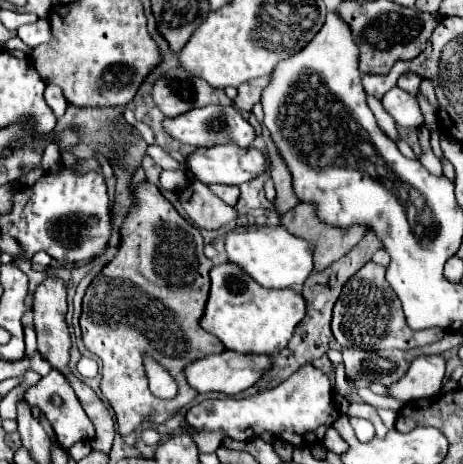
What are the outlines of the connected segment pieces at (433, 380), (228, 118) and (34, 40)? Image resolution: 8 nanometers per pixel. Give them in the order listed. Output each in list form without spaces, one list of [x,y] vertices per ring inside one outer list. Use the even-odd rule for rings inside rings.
[[[422,355],[416,357],[408,369],[408,373],[396,383],[390,385],[388,391],[392,397],[402,401],[416,401],[434,397],[442,389],[442,379],[446,373],[446,361],[440,355]]]
[[[208,105],[208,107],[192,109],[176,119],[166,119],[164,129],[180,143],[188,143],[194,147],[214,147],[214,145],[222,145],[222,143],[236,143],[238,147],[250,147],[252,141],[256,139],[254,127],[232,105],[230,107]]]
[[[38,19],[36,23],[32,25],[24,25],[18,29],[18,37],[30,47],[38,47],[40,43],[48,43],[52,39],[52,33],[50,33],[50,25],[46,19]]]

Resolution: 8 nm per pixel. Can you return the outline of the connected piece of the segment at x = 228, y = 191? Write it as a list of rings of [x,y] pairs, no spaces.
[[[210,185],[210,191],[220,197],[226,205],[236,205],[240,189],[238,187],[228,187],[228,185]]]

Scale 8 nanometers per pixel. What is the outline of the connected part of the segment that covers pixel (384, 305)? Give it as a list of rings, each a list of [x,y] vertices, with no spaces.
[[[368,261],[362,269],[358,269],[342,287],[342,293],[334,305],[332,317],[332,335],[342,347],[362,349],[362,351],[378,351],[378,349],[412,349],[420,345],[434,343],[444,337],[442,329],[426,329],[414,331],[406,325],[404,313],[400,307],[400,299],[390,289],[384,279],[386,267]]]

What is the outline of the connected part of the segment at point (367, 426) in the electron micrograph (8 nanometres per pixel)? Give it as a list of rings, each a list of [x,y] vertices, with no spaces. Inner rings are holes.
[[[352,417],[352,419],[350,419],[350,425],[354,427],[354,433],[356,433],[356,437],[358,437],[360,443],[368,443],[370,439],[375,437],[374,426],[365,419],[356,419],[356,417]]]

